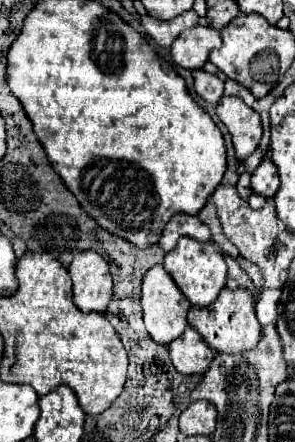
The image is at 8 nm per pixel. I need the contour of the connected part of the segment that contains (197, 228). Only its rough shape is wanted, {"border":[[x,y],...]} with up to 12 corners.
{"border":[[182,213],[166,223],[158,245],[176,247],[178,237],[210,241],[198,217]]}

